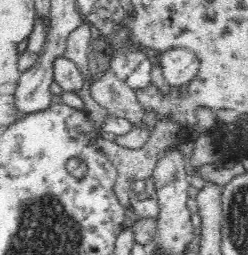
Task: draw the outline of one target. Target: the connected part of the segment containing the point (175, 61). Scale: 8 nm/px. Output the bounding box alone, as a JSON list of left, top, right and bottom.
[160,49,200,87]

